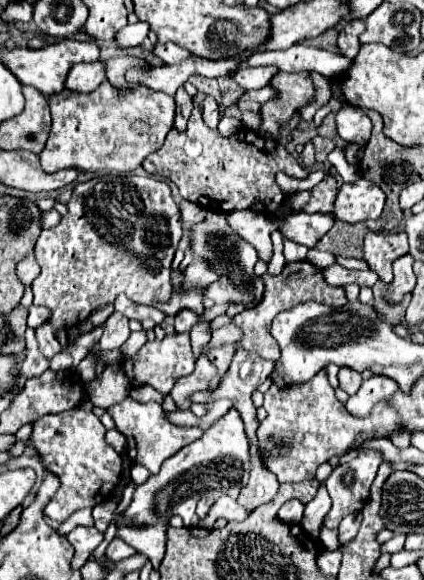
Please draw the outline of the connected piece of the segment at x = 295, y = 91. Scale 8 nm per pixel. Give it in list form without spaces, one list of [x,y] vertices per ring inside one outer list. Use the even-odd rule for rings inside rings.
[[[278,72],[270,84],[280,94],[278,94],[278,98],[268,100],[260,108],[260,114],[262,114],[260,134],[268,140],[278,140],[280,124],[290,120],[298,112],[300,106],[304,106],[312,100],[314,88],[312,88],[312,80],[310,80],[308,72],[300,72],[300,74]]]

